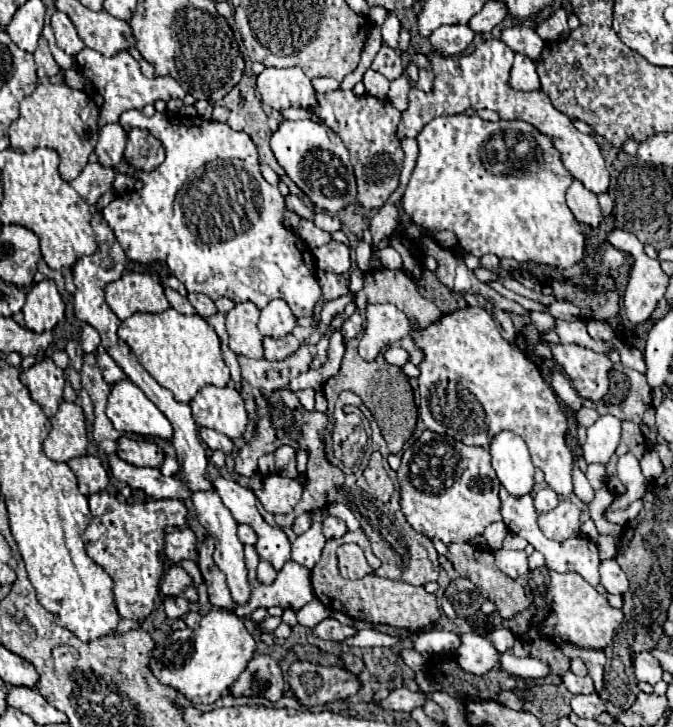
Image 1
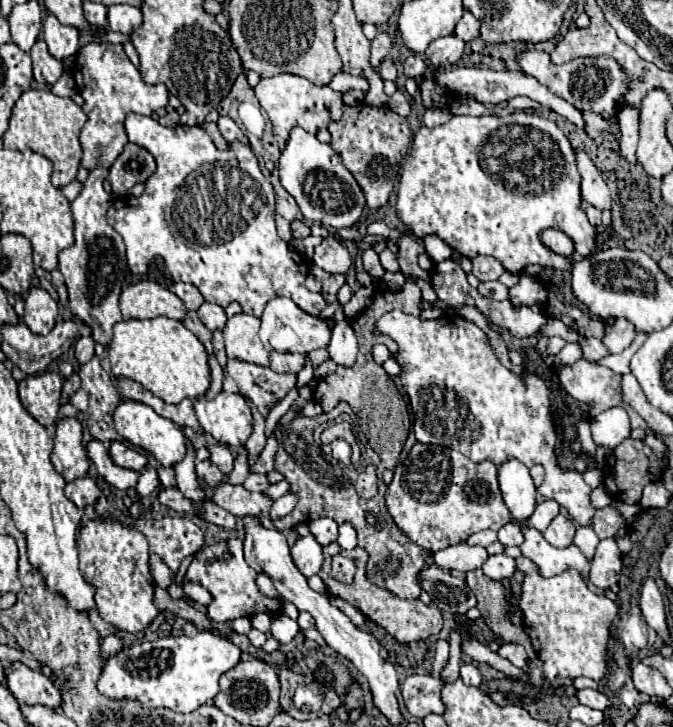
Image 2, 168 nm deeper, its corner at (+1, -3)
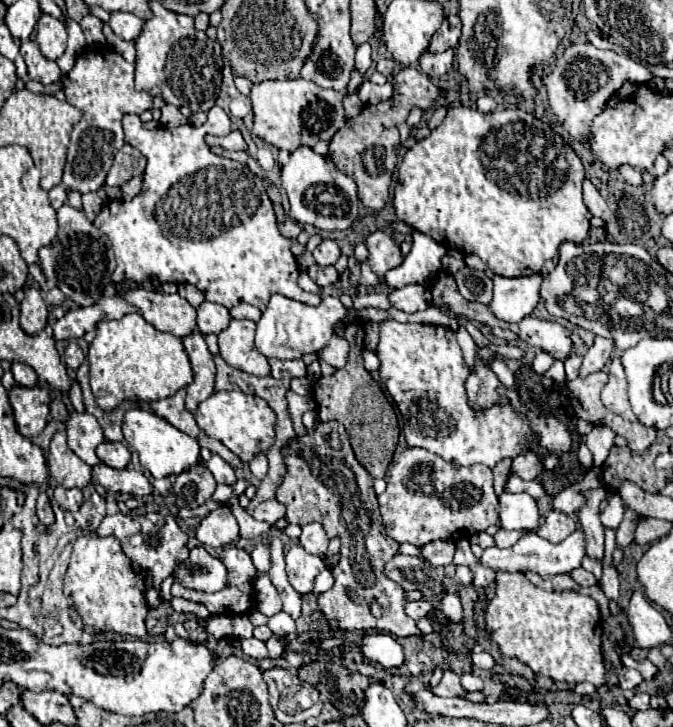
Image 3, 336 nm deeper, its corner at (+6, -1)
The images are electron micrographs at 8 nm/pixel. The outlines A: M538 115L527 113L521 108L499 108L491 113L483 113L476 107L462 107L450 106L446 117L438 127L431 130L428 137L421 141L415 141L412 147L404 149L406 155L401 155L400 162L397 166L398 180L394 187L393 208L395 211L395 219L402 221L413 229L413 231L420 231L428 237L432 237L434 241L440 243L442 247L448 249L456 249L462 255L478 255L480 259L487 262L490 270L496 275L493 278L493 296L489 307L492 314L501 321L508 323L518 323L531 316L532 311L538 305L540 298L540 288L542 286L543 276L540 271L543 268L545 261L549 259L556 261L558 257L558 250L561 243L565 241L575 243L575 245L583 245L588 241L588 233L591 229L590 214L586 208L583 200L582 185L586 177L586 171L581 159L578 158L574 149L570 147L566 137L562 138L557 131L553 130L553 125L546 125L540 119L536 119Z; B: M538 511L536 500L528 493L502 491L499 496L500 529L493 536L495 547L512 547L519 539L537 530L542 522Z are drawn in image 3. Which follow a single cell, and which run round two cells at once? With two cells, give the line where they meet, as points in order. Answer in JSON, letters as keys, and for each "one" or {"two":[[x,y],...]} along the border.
{"A":{"two":[[539,272],[511,277],[500,274],[496,275]]},"B":{"two":[[500,527],[516,529],[531,531]]}}

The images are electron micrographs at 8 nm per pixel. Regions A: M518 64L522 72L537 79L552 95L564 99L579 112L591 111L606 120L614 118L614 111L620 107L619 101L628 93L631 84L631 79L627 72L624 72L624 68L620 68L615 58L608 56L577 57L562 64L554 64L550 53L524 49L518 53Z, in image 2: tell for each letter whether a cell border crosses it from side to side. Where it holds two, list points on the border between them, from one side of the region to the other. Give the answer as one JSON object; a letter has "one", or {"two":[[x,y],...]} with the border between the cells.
{"A":"one"}

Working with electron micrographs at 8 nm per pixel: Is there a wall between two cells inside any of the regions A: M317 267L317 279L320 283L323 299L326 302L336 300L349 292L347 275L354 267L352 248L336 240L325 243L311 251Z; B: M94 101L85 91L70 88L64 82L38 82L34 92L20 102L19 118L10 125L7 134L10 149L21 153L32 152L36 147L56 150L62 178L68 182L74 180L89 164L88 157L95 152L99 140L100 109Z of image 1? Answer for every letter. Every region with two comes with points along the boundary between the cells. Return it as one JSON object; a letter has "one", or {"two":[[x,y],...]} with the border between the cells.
{"A":{"two":[[318,270],[344,274],[346,276]]},"B":"one"}

